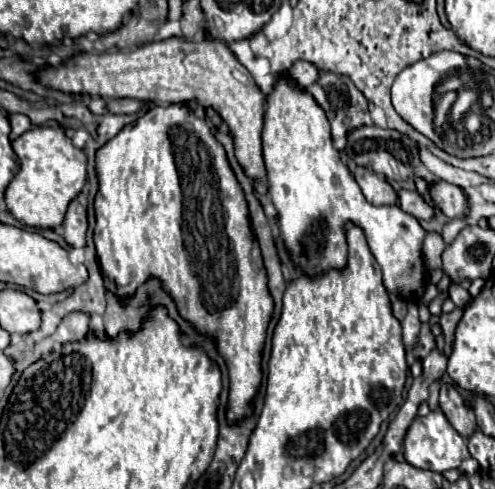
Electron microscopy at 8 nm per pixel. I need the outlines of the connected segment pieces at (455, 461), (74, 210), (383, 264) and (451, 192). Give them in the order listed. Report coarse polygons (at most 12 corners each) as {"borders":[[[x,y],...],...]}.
{"borders":[[[442,411],[416,417],[404,439],[412,467],[444,473],[470,457]],[[88,191],[70,205],[64,237],[72,247],[86,245]],[[276,81],[262,151],[298,273],[348,265],[364,231],[386,291],[428,285],[426,231],[366,201],[312,95]],[[428,181],[434,205],[450,219],[462,217],[468,199],[458,185]]]}

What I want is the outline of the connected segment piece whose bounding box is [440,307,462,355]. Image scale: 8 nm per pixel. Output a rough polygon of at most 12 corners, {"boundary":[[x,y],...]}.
{"boundary":[[462,309],[440,315],[446,337],[444,353],[452,353],[454,327],[462,317]]}

